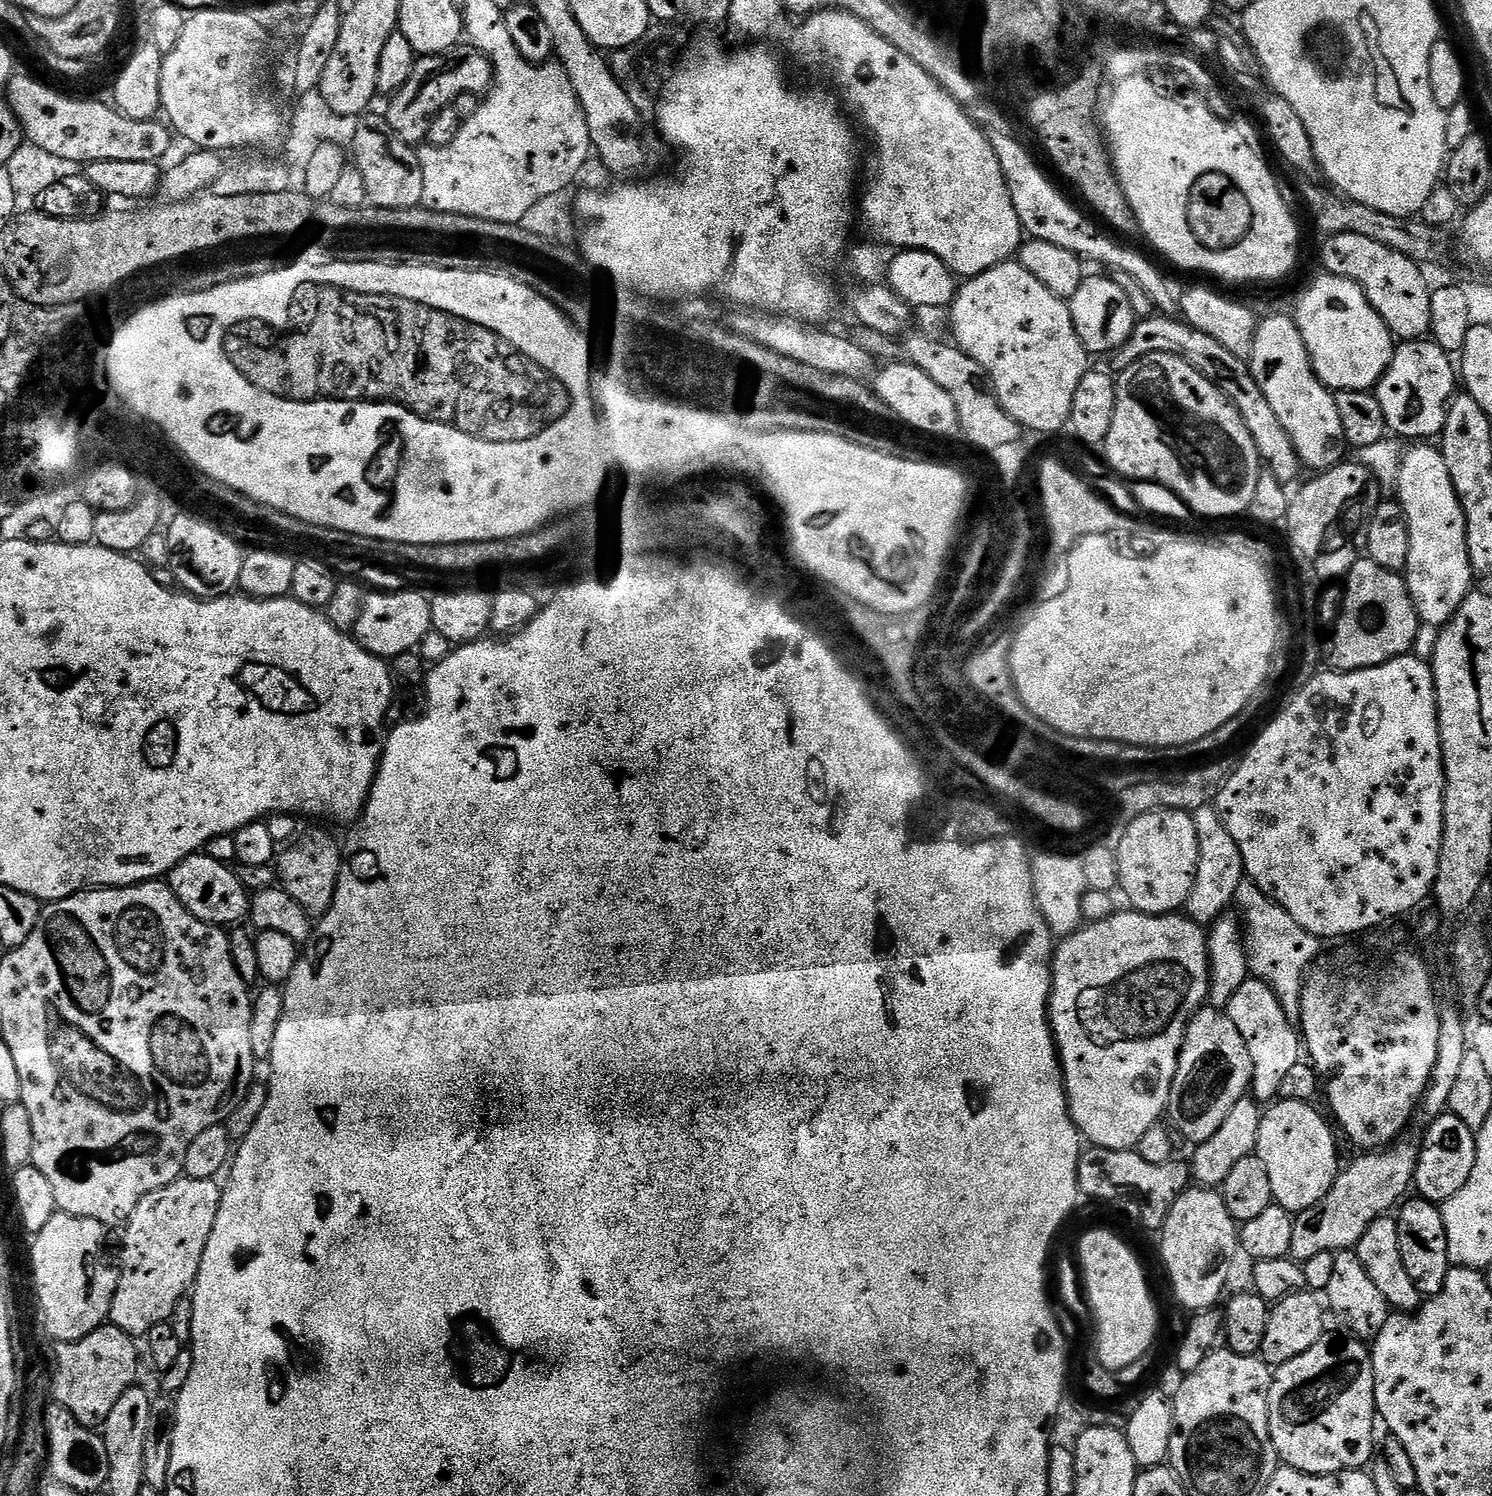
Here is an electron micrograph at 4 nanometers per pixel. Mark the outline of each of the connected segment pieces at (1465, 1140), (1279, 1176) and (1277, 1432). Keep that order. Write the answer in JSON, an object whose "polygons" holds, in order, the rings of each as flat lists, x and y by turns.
{"polygons":[[[1445,1114,1432,1121,1423,1133,1424,1140,1419,1141,1420,1157,1416,1159,1416,1175,1414,1188,1423,1199,1440,1206,1444,1201,1454,1198,1462,1186,1466,1186,1466,1178,1470,1178,1470,1170,1474,1170,1476,1161,1476,1133,1462,1122,1462,1118]],[[1280,1100,1264,1112,1258,1130,1255,1155,1259,1156,1262,1166,1266,1166,1266,1174,1270,1174,1273,1201,1293,1214,1322,1202,1342,1168,1336,1157,1337,1133,1331,1123,1324,1121,1323,1114,1312,1107,1316,1106]],[[1326,1334,1314,1342,1306,1354,1298,1354,1298,1358,1290,1358,1290,1362,1275,1369,1268,1391,1270,1438,1276,1447,1277,1457,1287,1467,1297,1468,1311,1476,1332,1476,1335,1472,1364,1470,1373,1463,1372,1443,1376,1440,1378,1413,1370,1348,1365,1341,1351,1334,1343,1335]]]}

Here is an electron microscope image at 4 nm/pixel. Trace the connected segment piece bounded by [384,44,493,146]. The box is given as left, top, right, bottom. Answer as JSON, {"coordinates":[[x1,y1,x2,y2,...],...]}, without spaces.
{"coordinates":[[459,44,442,55,419,57,410,78,399,91,393,93,384,117,393,132,414,146,427,137,429,122,434,113,453,105,456,97,462,93,485,93,492,83,492,63,487,56,472,45]]}

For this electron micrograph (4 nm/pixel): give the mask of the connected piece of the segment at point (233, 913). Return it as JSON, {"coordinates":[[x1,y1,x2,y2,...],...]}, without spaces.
{"coordinates":[[203,854,187,856,178,866,174,866,166,877,166,883,174,890,178,902,207,924,217,926,236,926,247,917,250,907,250,892,236,877,235,867,222,861,215,861]]}

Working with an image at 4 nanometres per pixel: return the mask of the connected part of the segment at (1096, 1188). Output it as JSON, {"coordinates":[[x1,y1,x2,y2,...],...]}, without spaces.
{"coordinates":[[1095,1146,1081,1151,1080,1154,1084,1157,1080,1172,1081,1182,1088,1193,1095,1196,1138,1193,1142,1198,1144,1219,1148,1224,1157,1225,1160,1229,1163,1229,1174,1202,1190,1184,1189,1165,1179,1164,1179,1159,1176,1158,1167,1160,1164,1164,1155,1164,1146,1162,1146,1158,1142,1158,1142,1154,1135,1150,1106,1150]]}

